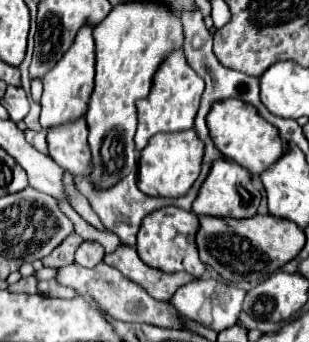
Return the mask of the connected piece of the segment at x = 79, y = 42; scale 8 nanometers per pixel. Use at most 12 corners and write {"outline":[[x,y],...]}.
{"outline":[[93,26],[43,76],[41,126],[87,112],[95,76]]}

